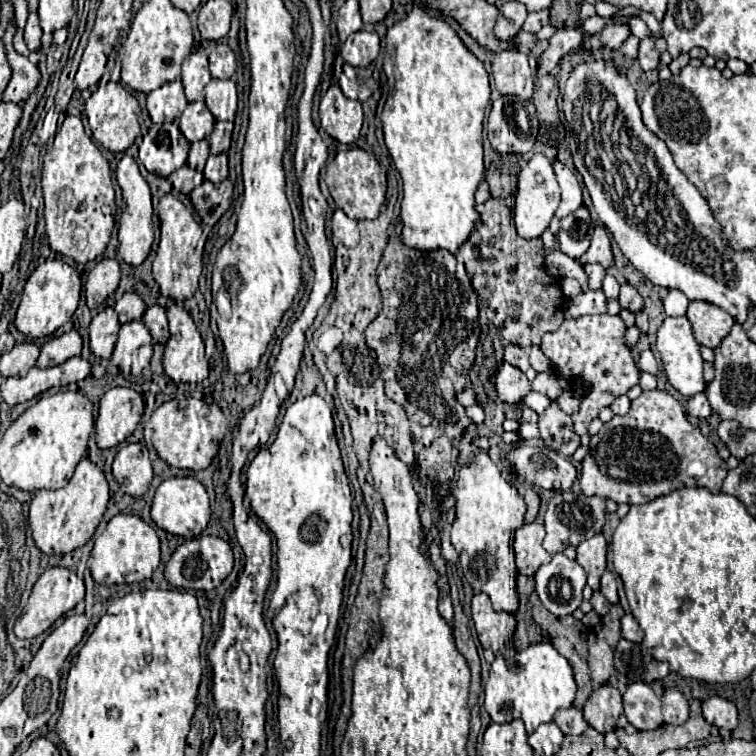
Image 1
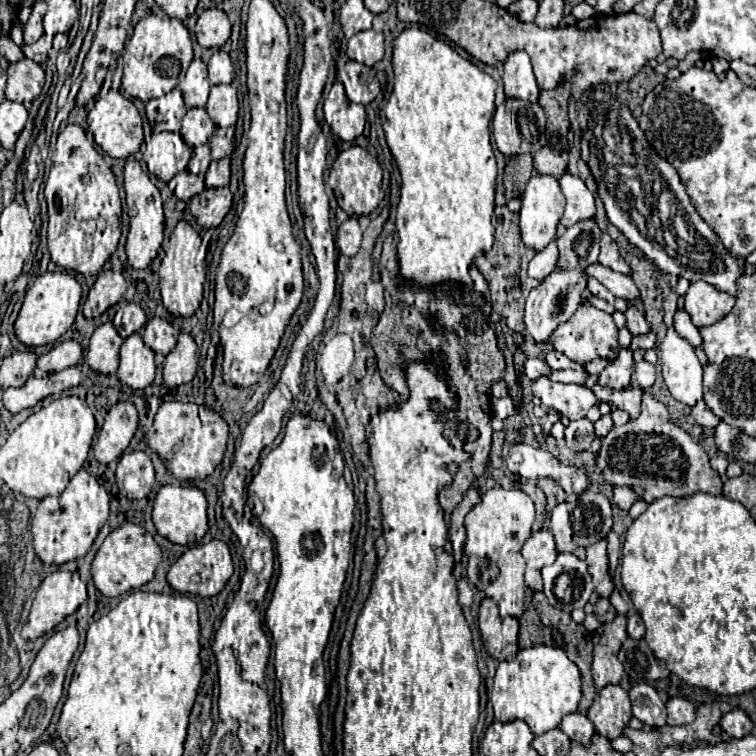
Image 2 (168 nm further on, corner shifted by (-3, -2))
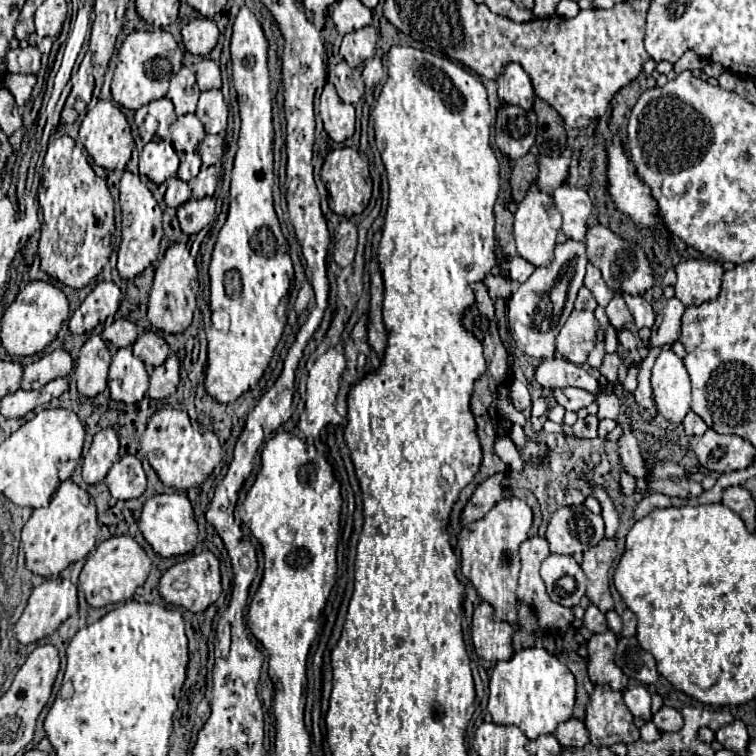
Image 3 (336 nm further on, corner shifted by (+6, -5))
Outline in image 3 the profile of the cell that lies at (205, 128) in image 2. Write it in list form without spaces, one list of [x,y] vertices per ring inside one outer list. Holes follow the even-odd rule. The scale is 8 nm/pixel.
[[[181,115],[171,125],[171,139],[177,155],[195,151],[203,137],[205,137],[205,129],[201,127],[201,121],[195,115]]]

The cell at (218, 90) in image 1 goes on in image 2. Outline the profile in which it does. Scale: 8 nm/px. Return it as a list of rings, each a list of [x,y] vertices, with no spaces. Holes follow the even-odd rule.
[[[218,84],[212,86],[210,98],[206,104],[206,112],[214,120],[216,126],[234,126],[238,118],[238,94],[236,88],[230,84]]]

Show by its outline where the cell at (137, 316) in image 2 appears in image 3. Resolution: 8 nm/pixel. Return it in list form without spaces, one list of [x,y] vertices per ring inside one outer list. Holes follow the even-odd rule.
[[[119,319],[115,323],[111,323],[103,333],[101,333],[101,339],[105,339],[105,343],[109,345],[115,345],[117,349],[121,347],[129,347],[135,343],[139,335],[139,329],[135,323],[127,321],[127,319]]]

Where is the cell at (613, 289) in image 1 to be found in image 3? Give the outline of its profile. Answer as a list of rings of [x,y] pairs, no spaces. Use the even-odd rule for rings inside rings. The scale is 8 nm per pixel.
[[[615,295],[615,297],[611,299],[611,303],[605,307],[605,311],[607,311],[607,317],[609,317],[611,325],[613,325],[617,331],[623,329],[625,325],[633,323],[631,311],[629,311],[629,307],[627,307],[627,303],[623,301],[621,295]]]

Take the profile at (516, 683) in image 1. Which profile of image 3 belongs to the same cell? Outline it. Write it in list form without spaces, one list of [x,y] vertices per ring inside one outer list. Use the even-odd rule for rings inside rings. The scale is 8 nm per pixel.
[[[535,647],[523,649],[515,653],[509,661],[497,663],[497,667],[493,669],[493,675],[489,681],[489,713],[493,717],[493,723],[497,725],[517,725],[529,739],[537,739],[539,735],[555,733],[559,723],[569,721],[573,715],[573,705],[575,705],[573,673],[545,649],[535,649]]]

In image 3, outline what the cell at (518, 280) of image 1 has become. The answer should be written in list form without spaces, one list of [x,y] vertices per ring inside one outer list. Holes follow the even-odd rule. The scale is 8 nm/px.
[[[493,269],[493,273],[487,275],[483,283],[489,287],[489,295],[493,299],[509,299],[511,297],[511,285],[513,285],[513,281],[505,279],[499,273],[499,269]]]

